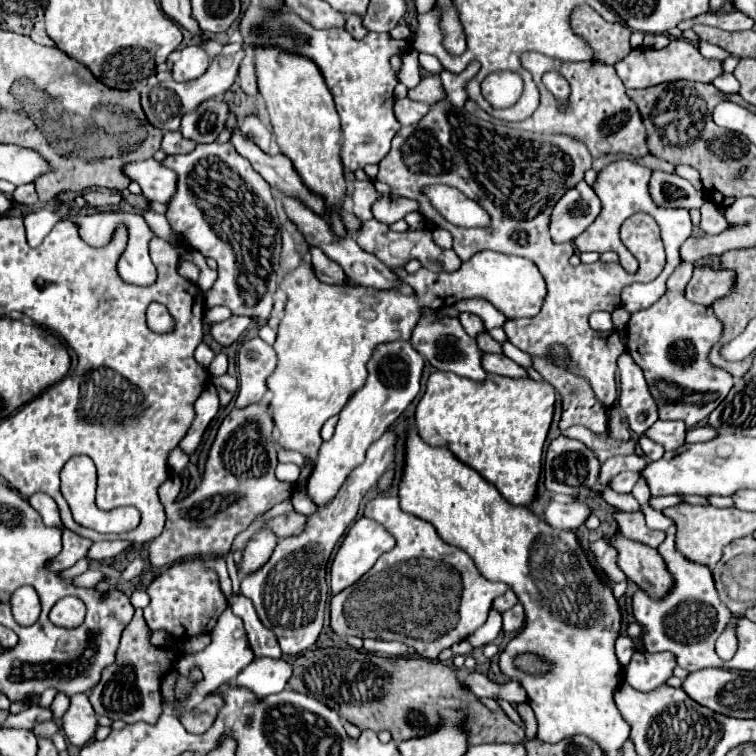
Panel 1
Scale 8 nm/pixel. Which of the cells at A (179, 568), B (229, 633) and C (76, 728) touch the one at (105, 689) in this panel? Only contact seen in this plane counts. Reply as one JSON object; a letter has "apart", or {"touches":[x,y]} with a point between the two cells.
{"A":{"touches":[146,622]},"B":{"touches":[175,661]},"C":{"touches":[92,705]}}

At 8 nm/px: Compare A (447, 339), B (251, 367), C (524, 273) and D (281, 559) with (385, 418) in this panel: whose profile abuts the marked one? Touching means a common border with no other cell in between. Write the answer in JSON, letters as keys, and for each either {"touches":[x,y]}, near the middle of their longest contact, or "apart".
{"A":{"touches":[417,351]},"B":"apart","C":{"touches":[367,369]},"D":{"touches":[353,470]}}

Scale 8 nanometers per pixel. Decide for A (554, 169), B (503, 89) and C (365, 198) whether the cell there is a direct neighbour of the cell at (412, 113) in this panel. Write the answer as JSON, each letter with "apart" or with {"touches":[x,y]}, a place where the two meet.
{"A":{"touches":[419,119]},"B":"apart","C":"apart"}

